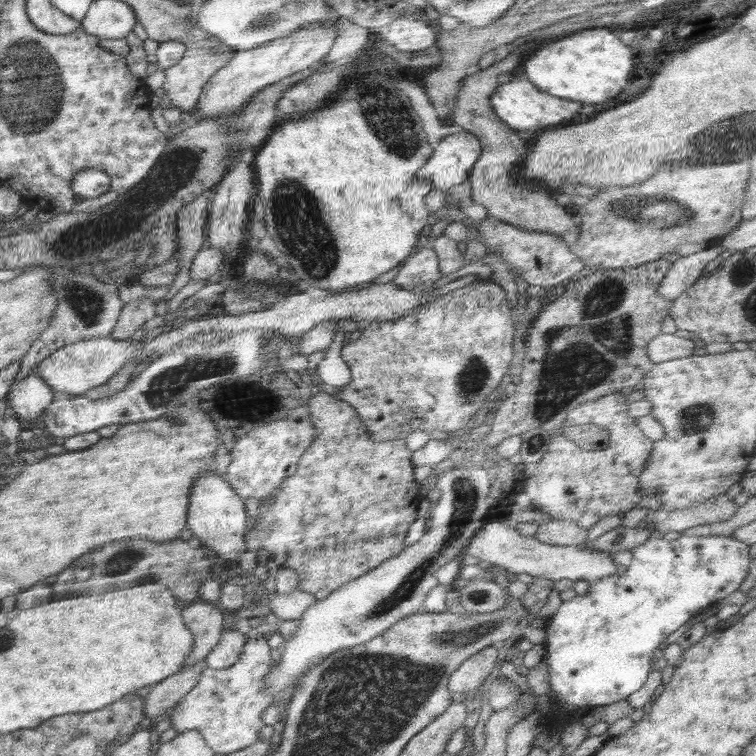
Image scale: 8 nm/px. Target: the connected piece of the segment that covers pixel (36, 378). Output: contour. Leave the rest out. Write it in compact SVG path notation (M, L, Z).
M35 372L25 378L13 382L7 398L10 408L20 420L34 421L53 401L54 390Z

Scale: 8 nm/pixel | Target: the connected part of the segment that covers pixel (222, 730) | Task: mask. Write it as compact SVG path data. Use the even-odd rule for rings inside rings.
M256 637L255 639L247 639L244 643L244 650L241 656L236 660L230 668L212 669L207 667L202 672L198 684L194 685L192 690L189 690L178 702L178 706L174 708L171 718L170 727L174 728L178 734L198 729L206 744L215 752L220 754L232 754L238 752L242 748L246 748L254 744L260 738L260 730L264 728L264 721L262 721L262 713L277 700L270 696L264 690L264 677L266 673L272 669L276 661L270 655L270 645L268 645L267 637Z

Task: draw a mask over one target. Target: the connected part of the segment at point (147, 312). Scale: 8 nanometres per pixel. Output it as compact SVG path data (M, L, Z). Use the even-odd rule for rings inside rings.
M147 297L126 303L109 337L114 340L126 340L131 337L156 315L156 305L156 300Z

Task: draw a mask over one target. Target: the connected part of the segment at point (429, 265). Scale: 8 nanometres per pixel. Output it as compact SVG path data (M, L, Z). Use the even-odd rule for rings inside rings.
M422 247L402 262L402 268L391 281L410 292L425 292L441 278L437 254L430 247Z

